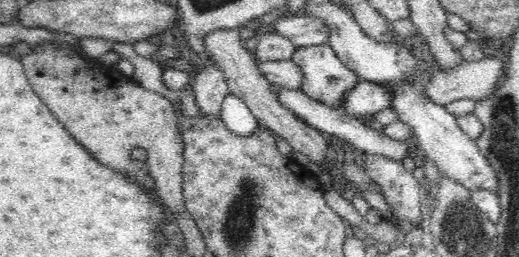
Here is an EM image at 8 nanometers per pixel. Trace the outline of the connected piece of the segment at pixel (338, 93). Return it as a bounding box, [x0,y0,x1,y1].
[292,43,361,109]

